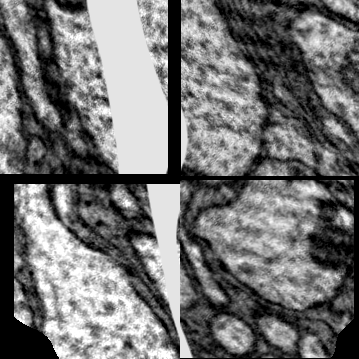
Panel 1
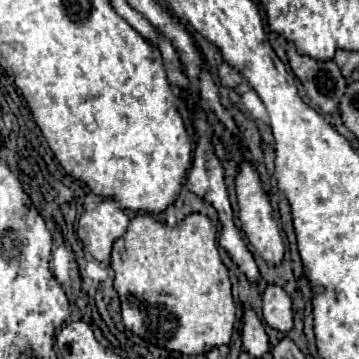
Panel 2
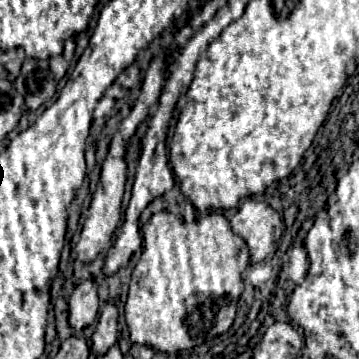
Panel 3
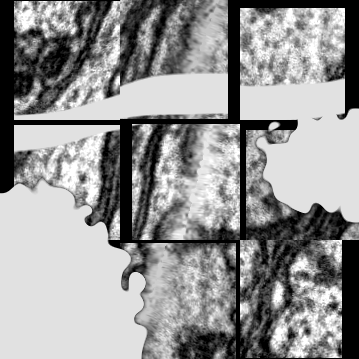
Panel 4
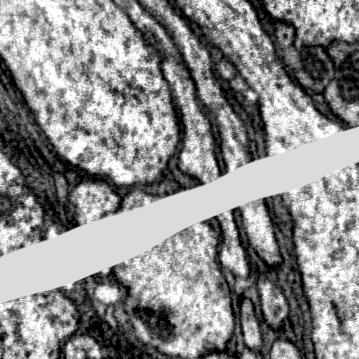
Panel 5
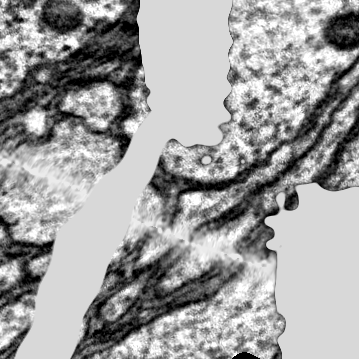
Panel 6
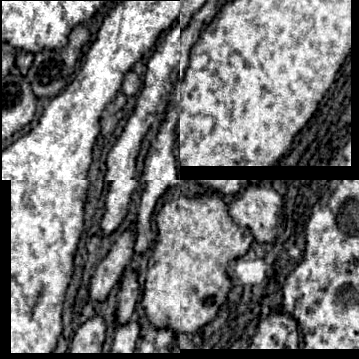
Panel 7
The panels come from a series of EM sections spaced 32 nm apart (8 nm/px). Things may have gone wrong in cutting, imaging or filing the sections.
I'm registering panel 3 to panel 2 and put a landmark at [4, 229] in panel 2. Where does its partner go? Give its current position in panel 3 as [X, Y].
[354, 229]

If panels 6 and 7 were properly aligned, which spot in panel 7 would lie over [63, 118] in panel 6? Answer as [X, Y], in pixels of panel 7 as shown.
[250, 244]

